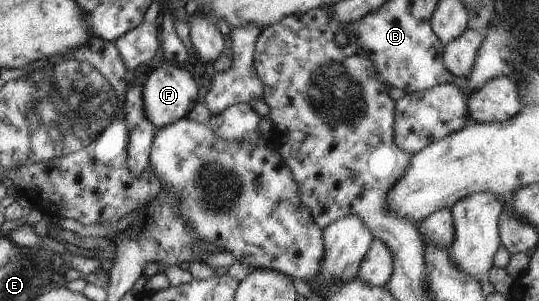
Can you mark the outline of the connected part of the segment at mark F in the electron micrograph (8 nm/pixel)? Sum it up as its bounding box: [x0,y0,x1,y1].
[142,62,198,129]

